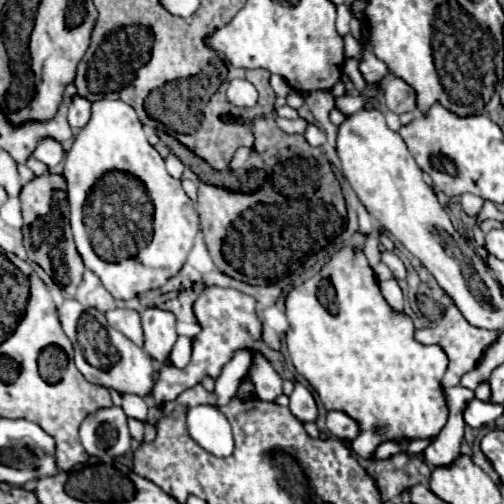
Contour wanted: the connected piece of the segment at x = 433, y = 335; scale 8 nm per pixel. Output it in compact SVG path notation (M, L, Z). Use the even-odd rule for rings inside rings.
M450 304L450 306L446 308L444 316L438 320L438 324L434 324L434 326L430 326L430 328L424 328L424 330L415 331L414 338L416 338L420 344L438 344L438 346L444 350L444 354L448 356L448 368L446 368L446 374L444 374L444 378L442 378L442 386L444 386L444 388L450 388L450 386L458 386L462 374L470 372L470 370L478 364L482 352L498 338L498 332L482 330L482 328L470 326L470 324L466 322L466 318L460 314L460 310L458 310L454 304Z

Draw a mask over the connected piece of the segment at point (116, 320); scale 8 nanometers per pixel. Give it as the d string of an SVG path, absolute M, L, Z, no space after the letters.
M126 308L108 310L106 312L106 320L110 322L110 326L114 326L116 330L120 330L136 346L144 344L142 326L140 326L140 314L136 310L126 310Z

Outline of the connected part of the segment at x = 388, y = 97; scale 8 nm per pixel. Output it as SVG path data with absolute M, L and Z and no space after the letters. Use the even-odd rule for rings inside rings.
M390 76L384 86L384 100L386 100L388 110L394 114L404 114L404 112L416 110L414 90L404 80L394 78L394 76Z

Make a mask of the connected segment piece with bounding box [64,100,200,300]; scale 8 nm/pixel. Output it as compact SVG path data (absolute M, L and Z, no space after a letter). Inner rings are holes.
M98 100L92 104L90 122L76 134L74 146L64 158L64 178L67 184L69 223L72 226L78 254L82 256L84 266L102 280L104 288L114 298L130 300L138 294L144 294L146 290L164 286L174 274L178 274L200 230L200 220L198 220L194 202L182 190L180 180L174 180L166 172L162 156L146 140L144 128L132 106L128 106L122 100ZM114 170L130 174L144 184L146 194L152 202L152 222L148 226L148 232L150 232L148 242L140 246L136 254L130 252L126 258L122 256L116 260L106 260L106 258L100 258L90 244L82 210L94 184L100 178L104 178L104 174Z

